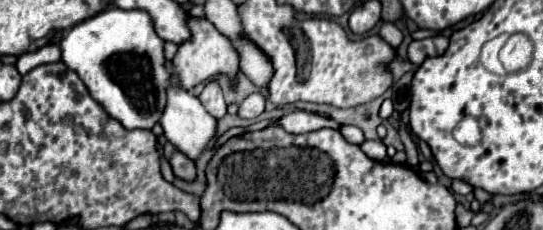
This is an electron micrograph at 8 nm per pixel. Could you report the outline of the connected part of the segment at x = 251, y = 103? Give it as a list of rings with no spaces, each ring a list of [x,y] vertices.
[[[253,93],[239,105],[237,115],[243,119],[255,119],[265,111],[265,103],[267,103],[267,99],[261,93]]]

